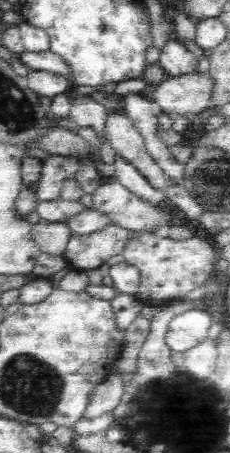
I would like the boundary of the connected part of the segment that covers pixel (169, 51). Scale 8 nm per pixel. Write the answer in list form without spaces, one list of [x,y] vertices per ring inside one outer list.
[[[176,36],[169,39],[159,51],[157,63],[163,68],[166,77],[190,74],[197,67],[196,56]]]

